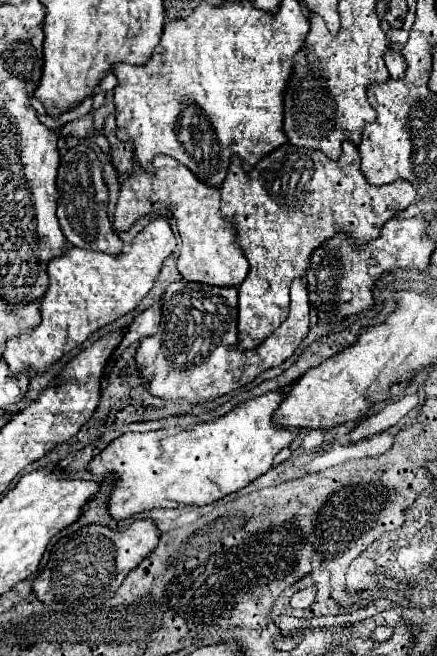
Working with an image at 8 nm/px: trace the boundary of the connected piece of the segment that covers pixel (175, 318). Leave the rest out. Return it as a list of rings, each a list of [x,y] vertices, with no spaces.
[[[301,278],[293,280],[291,284],[291,310],[287,320],[257,350],[241,352],[237,348],[237,290],[235,288],[217,288],[217,286],[181,280],[167,288],[161,300],[161,312],[163,312],[161,328],[155,336],[149,336],[139,344],[135,364],[151,396],[163,400],[185,400],[187,404],[211,402],[219,396],[229,394],[231,390],[237,390],[253,382],[265,370],[275,368],[283,364],[287,358],[291,358],[297,346],[301,344],[301,340],[309,332],[309,300],[307,300],[307,288]]]

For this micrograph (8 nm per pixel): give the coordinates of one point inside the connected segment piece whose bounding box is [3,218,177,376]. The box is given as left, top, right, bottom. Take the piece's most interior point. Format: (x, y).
(87, 290)

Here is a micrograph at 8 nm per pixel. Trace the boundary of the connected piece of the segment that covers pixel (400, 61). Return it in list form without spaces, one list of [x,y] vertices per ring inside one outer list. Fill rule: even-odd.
[[[389,46],[385,50],[385,64],[387,64],[387,70],[391,74],[393,80],[399,80],[401,76],[405,76],[405,58],[401,54],[395,54],[395,50]]]

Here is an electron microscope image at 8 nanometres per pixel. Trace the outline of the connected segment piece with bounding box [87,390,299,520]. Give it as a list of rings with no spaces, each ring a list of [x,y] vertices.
[[[279,390],[279,392],[269,392],[269,394],[263,394],[255,400],[247,400],[243,404],[239,404],[233,412],[229,412],[227,416],[215,420],[215,422],[207,422],[207,424],[193,424],[193,426],[183,426],[183,428],[165,428],[165,430],[157,430],[157,432],[145,432],[145,434],[137,434],[137,432],[127,432],[123,436],[119,436],[117,440],[113,440],[101,454],[97,454],[91,462],[89,462],[89,472],[91,474],[99,474],[99,476],[111,476],[113,478],[113,488],[111,488],[111,494],[107,498],[107,512],[115,518],[115,520],[127,520],[135,514],[141,514],[141,512],[147,512],[147,510],[153,510],[153,508],[173,508],[173,504],[177,506],[207,506],[207,504],[213,504],[215,500],[231,494],[231,492],[237,492],[241,488],[245,488],[249,482],[253,482],[255,478],[259,478],[261,474],[265,474],[271,466],[273,466],[273,458],[283,450],[287,448],[293,438],[299,434],[297,428],[277,428],[273,426],[271,422],[271,414],[275,412],[275,408],[279,406],[279,402],[283,400],[285,396],[285,390]]]

